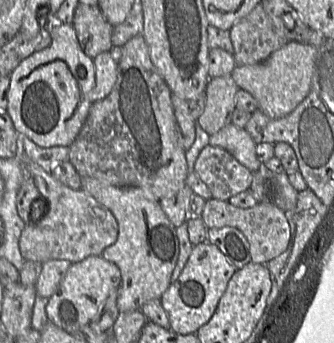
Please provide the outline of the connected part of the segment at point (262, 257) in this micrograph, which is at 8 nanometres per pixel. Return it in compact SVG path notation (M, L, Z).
M211 198L207 200L200 216L208 228L224 226L239 229L250 246L251 262L266 264L283 253L290 242L291 229L285 212L272 202L259 202L250 208L240 208L227 201Z

